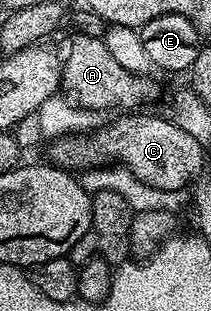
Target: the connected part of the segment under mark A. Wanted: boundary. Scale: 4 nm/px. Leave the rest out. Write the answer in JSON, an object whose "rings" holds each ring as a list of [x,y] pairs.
{"rings":[[[72,35],[71,45],[67,48],[67,56],[62,57],[61,67],[63,79],[61,88],[80,108],[100,110],[99,108],[123,108],[119,110],[139,110],[142,104],[155,100],[159,96],[159,88],[147,74],[130,72],[120,66],[109,54],[106,39],[98,36]]]}

